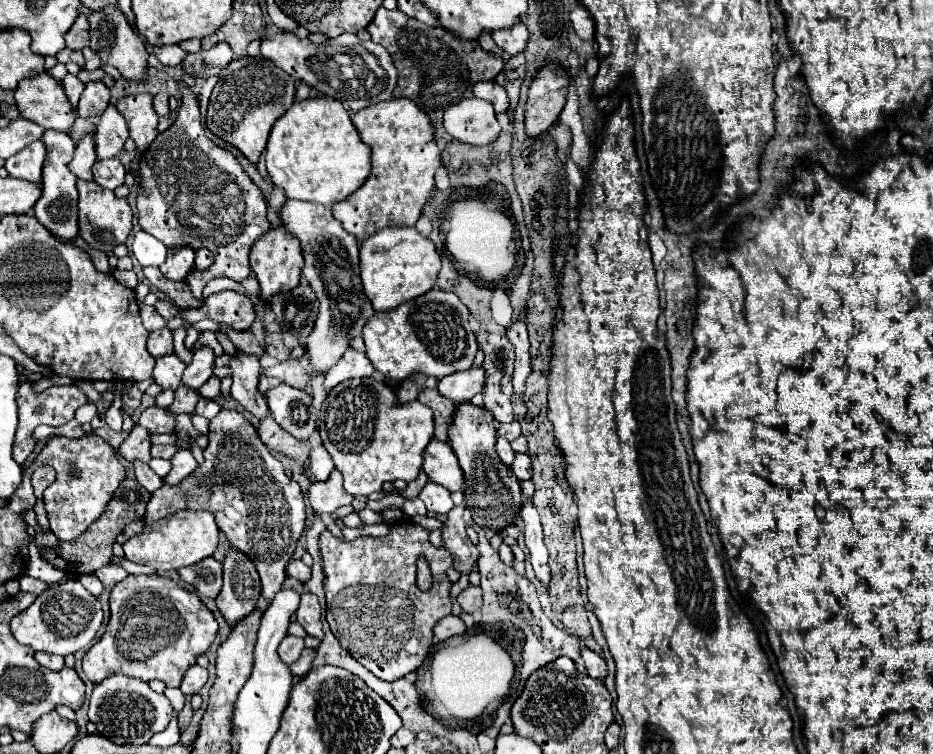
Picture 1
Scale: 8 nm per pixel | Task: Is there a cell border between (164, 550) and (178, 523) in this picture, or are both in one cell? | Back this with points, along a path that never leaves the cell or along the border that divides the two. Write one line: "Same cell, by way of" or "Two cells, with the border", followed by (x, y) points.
Same cell, by way of (170, 536)

